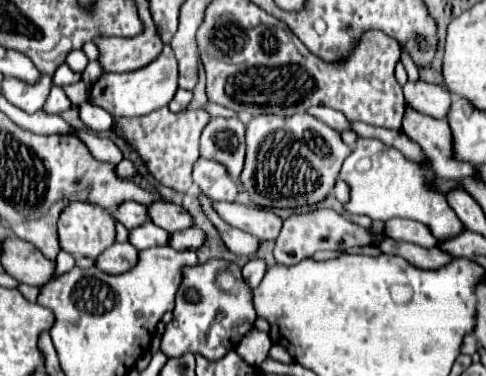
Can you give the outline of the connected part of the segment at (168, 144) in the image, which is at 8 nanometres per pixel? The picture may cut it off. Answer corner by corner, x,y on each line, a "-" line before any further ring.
160,108
144,118
114,118
112,130
142,158
156,182
188,192
192,188
192,166
200,158
200,134
208,122
210,116
206,112
186,110
172,114
168,108

